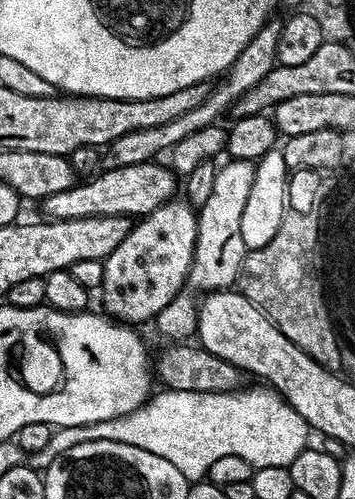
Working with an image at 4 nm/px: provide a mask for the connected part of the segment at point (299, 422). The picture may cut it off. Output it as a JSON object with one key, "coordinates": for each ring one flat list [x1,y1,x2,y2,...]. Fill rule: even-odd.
{"coordinates":[[255,384,248,390,227,388,222,392,181,392,180,390,160,389,152,393,142,406,125,416,117,416,97,423,85,424,82,431,86,441,113,440,117,444,133,444,133,448,145,448,153,456,169,460,173,468,179,469,189,480,206,479,209,464,221,460,221,456,241,456,255,470,264,466,290,466,297,456,309,446,309,427,305,419,288,402,266,384]]}

